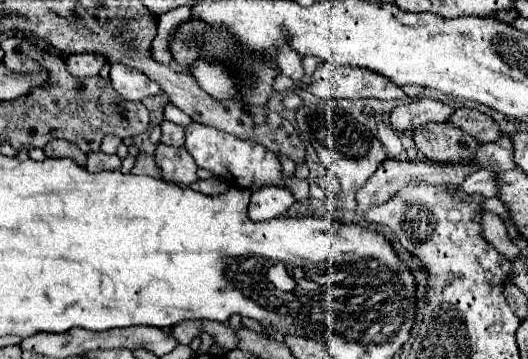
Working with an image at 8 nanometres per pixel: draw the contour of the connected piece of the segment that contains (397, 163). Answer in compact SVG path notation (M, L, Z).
M388 158L380 164L378 172L356 192L356 200L358 200L358 214L364 216L366 210L374 208L374 206L382 206L386 204L394 194L398 194L404 186L442 186L442 184L460 184L464 180L466 174L472 174L476 170L476 166L454 166L454 164L448 164L448 166L442 166L442 164L436 164L436 162L402 162L402 160L394 160L394 158Z

